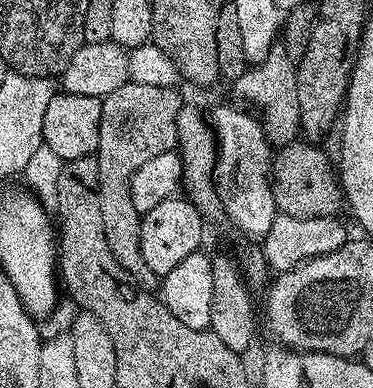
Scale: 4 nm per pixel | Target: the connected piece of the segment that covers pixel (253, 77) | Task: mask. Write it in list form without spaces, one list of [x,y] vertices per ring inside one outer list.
[[[283,43],[272,45],[265,60],[258,64],[245,67],[244,73],[234,81],[230,88],[245,105],[256,104],[258,121],[264,131],[264,137],[269,145],[283,146],[293,144],[301,135],[300,115],[298,114],[298,82],[296,81],[296,64],[288,57]]]

